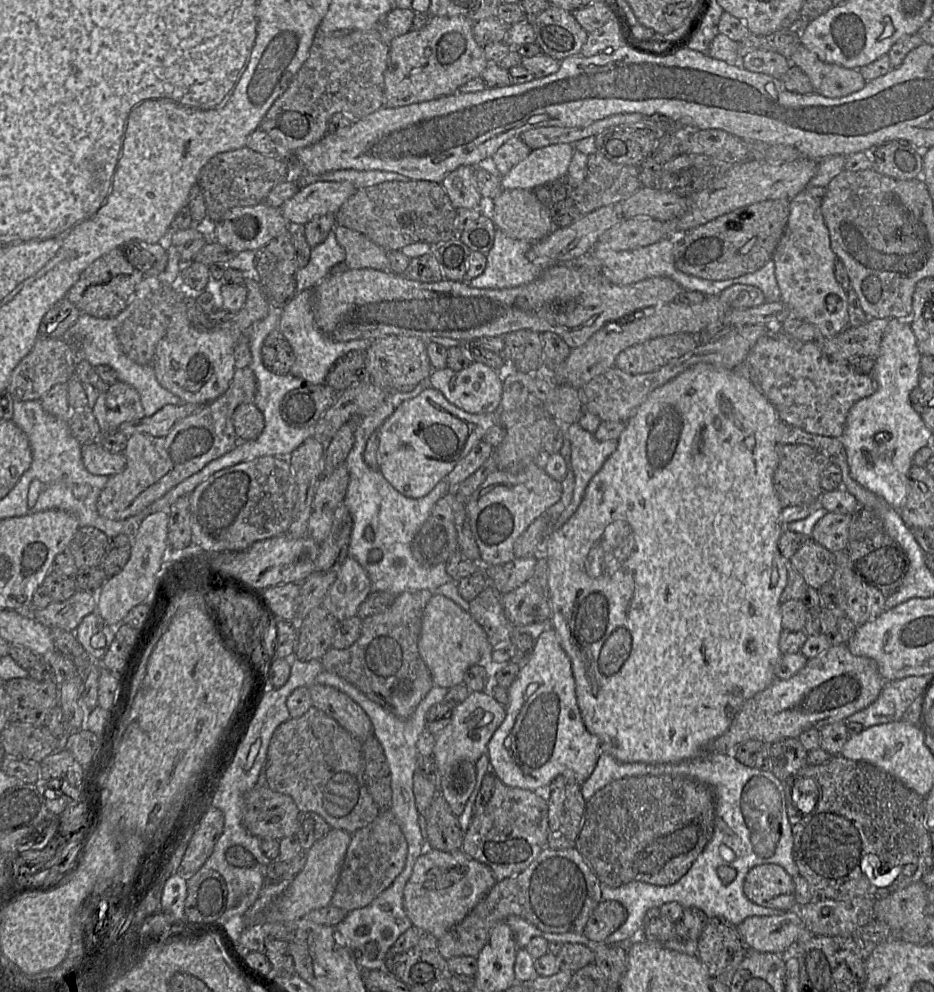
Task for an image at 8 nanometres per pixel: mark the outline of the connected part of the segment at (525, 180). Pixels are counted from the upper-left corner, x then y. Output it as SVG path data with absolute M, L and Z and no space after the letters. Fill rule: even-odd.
M567 143L532 150L525 159L501 177L503 189L533 190L549 180L568 174L574 151L574 145Z

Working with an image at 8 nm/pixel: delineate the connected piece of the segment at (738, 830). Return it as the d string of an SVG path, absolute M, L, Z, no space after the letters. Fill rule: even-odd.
M599 752L597 763L592 774L581 784L583 799L588 801L595 792L612 781L625 777L644 775L680 776L700 781L710 786L715 795L714 833L712 839L694 861L688 872L674 884L658 886L640 881L632 881L616 888L601 884L602 900L615 900L621 903L628 913L625 923L607 937L604 942L605 944L617 944L627 949L631 942L643 933L647 911L653 907L661 907L669 902L678 902L684 908L693 907L701 909L708 918L724 917L735 926L738 926L750 916L773 916L783 913L782 911L759 906L751 902L744 894L743 884L747 873L754 866L767 863L782 866L792 877L800 876L793 856L794 838L787 814L787 784L780 781L771 771L762 771L755 767L745 766L735 758L733 753L707 753L676 763L648 764L642 762L623 763L617 761L606 752ZM721 866L728 866L736 870L736 877L729 884L724 884L718 875L717 871Z

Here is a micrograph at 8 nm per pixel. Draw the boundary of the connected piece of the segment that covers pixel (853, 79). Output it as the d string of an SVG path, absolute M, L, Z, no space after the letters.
M800 43L789 61L809 77L814 92L825 97L845 97L861 90L867 83L857 69L825 63Z

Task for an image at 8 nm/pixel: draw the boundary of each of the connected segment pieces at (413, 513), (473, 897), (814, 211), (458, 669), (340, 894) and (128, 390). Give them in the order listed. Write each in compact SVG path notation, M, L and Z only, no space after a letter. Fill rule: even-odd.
M424 379L410 392L389 394L376 409L354 423L354 443L345 459L349 472L349 484L343 504L348 508L353 520L348 554L361 565L361 561L354 555L354 552L357 552L360 536L367 544L377 545L377 548L383 551L383 558L378 564L367 562L366 567L370 570L375 586L394 589L394 593L391 593L393 595L399 595L405 591L431 591L452 580L446 571L446 562L432 566L420 564L413 556L411 542L438 499L452 491L454 487L451 487L444 478L427 495L417 499L409 498L398 492L378 469L370 468L363 459L364 449L371 434L378 431L382 423L402 402L416 397L427 387L429 383L427 379ZM367 527L373 530L372 540L364 537Z
M426 848L421 854L412 871L403 892L403 909L412 925L421 932L428 932L440 939L448 930L461 922L468 913L485 897L495 885L496 879L491 869L471 858L462 849L444 852Z
M807 190L790 200L788 222L772 260L775 264L781 301L788 307L792 318L816 326L821 339L832 338L849 327L847 293L837 282L834 274L838 258L831 249L829 230L821 213L821 205ZM828 295L836 295L839 298L837 305L833 306L836 311L831 312L827 309Z
M436 594L427 602L422 615L418 641L419 654L430 671L434 685L450 689L463 684L468 668L488 664L493 651L483 628L450 598Z
M381 810L379 816L367 826L351 835L351 842L347 848L336 890L331 905L347 913L368 906L383 891L385 891L405 867L408 844L401 828L390 810Z
M121 381L110 385L107 391L100 392L92 412L102 434L116 432L121 424L145 417L139 393Z

